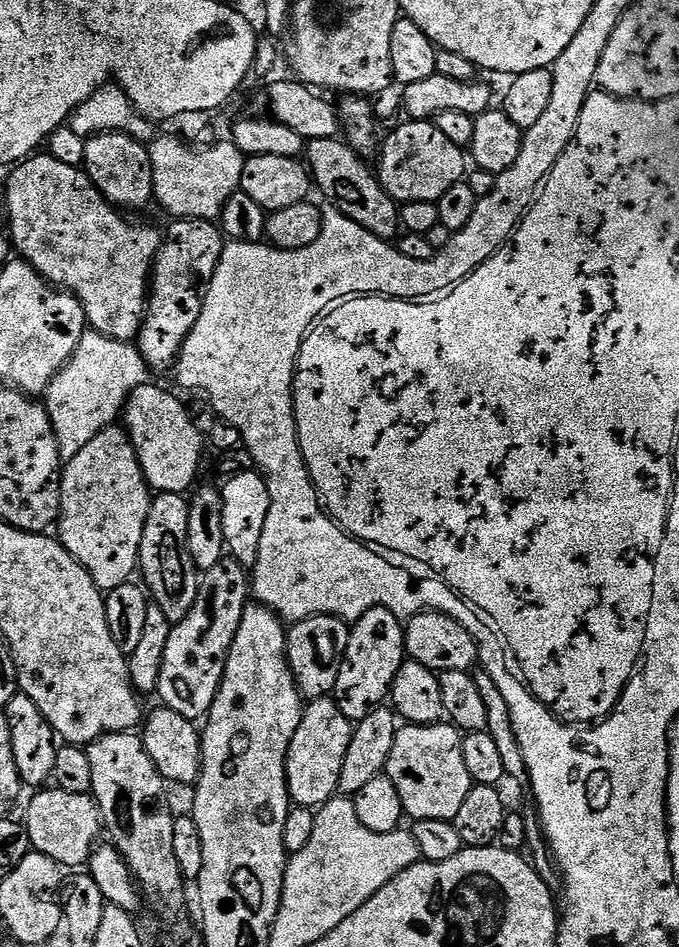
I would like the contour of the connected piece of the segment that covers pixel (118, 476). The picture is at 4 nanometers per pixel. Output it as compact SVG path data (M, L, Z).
M123 427L103 428L101 432L94 434L94 438L90 438L90 442L86 442L86 446L82 446L82 450L78 450L78 454L74 454L72 460L63 465L60 478L58 539L64 549L88 571L90 578L100 587L101 592L107 594L110 590L129 583L137 575L141 532L151 504L152 496L144 480L144 471Z

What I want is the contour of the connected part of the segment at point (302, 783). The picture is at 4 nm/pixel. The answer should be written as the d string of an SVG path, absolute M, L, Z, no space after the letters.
M321 698L311 701L305 707L304 717L290 742L288 751L288 798L293 805L316 810L321 804L337 795L338 778L342 774L342 762L346 758L346 750L350 746L353 727L353 721L347 720L342 714L342 710L338 710L335 699Z

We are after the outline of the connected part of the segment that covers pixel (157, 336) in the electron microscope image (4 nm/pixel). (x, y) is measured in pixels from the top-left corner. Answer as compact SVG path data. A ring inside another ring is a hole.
M176 218L166 228L166 239L152 261L150 287L140 330L134 337L142 358L149 366L164 368L175 361L184 340L200 313L202 289L212 279L220 252L226 243L221 229L211 220Z

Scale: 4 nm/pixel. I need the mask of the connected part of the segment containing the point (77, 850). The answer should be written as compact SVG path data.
M48 786L40 791L44 790L29 802L28 813L22 816L22 823L28 830L29 845L65 869L68 867L72 868L68 870L76 870L79 869L76 868L79 864L80 867L87 865L94 845L101 839L99 836L102 836L100 809L96 807L96 801L91 795L66 794L55 786Z

